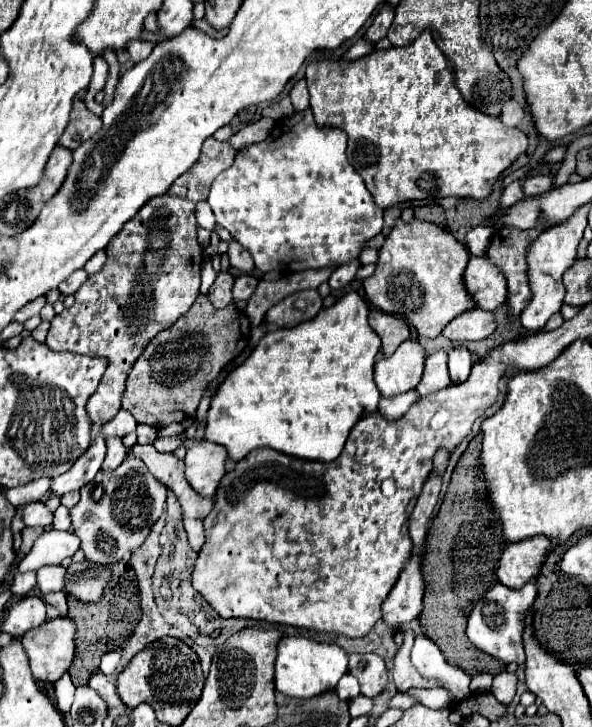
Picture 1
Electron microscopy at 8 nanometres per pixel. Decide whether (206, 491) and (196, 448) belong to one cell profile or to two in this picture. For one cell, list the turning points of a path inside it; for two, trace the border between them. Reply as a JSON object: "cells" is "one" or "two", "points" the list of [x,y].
{"cells":"one","points":[[207,490]]}

